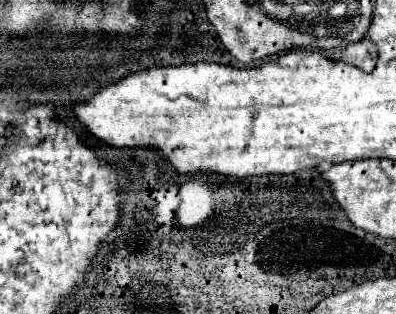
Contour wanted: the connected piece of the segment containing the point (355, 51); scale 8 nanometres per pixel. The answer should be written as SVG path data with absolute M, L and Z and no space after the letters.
M366 34L360 42L348 44L348 46L342 50L340 60L342 60L342 62L348 62L348 64L358 66L358 68L360 68L360 70L364 70L364 72L372 72L372 70L376 68L378 50L376 50L374 42L370 40L370 36Z

